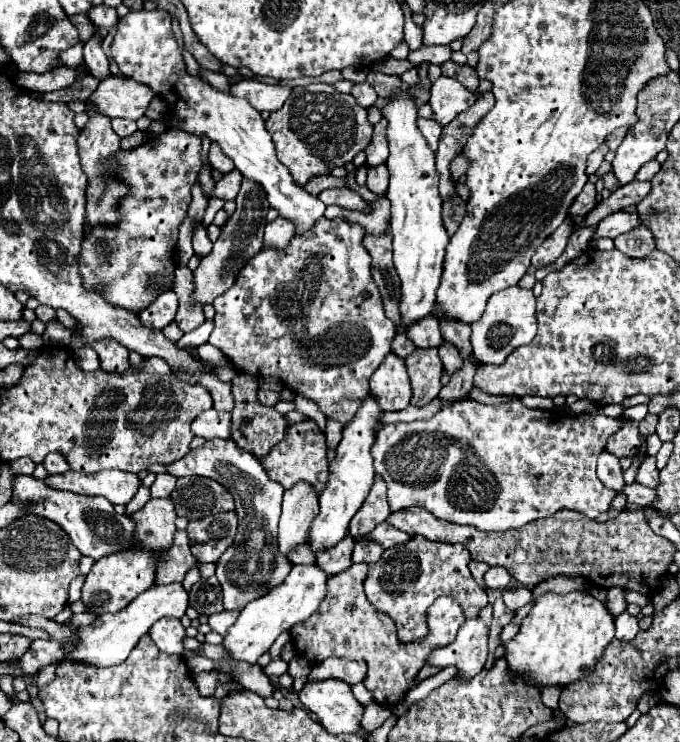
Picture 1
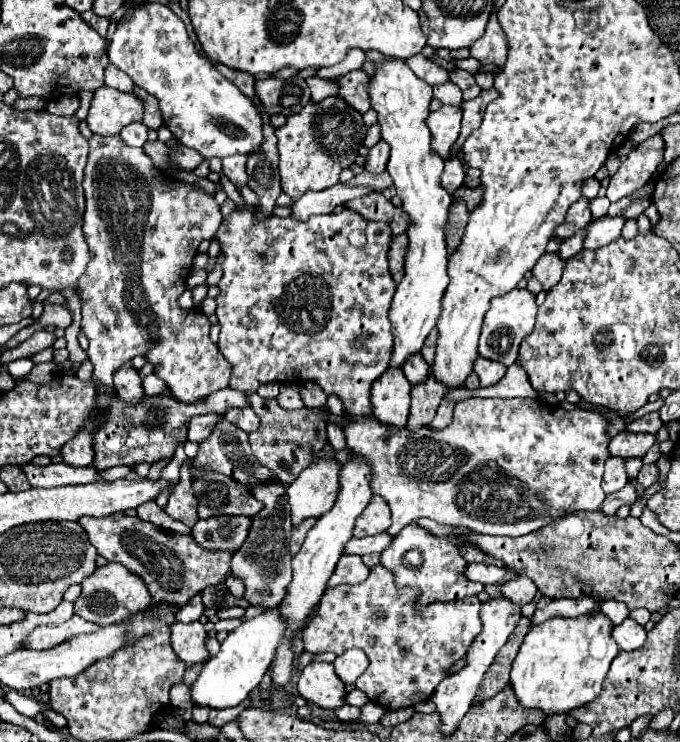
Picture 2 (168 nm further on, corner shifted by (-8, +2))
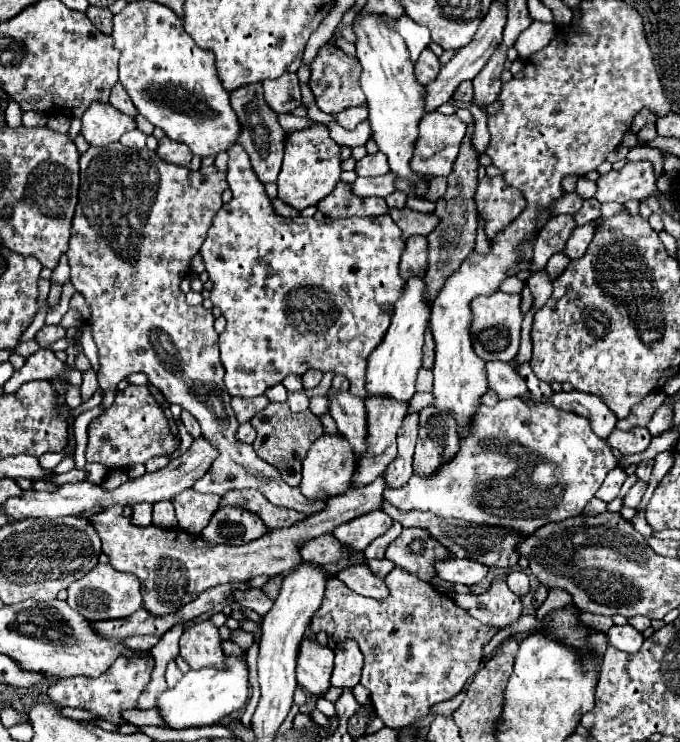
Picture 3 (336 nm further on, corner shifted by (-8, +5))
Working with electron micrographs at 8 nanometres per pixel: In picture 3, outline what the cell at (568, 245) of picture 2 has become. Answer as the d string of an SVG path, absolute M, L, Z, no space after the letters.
M560 251L560 253L556 253L556 255L552 255L550 257L550 261L546 263L546 269L548 269L548 275L552 277L552 279L556 279L562 271L564 271L564 267L570 263L570 259L566 259L566 255Z

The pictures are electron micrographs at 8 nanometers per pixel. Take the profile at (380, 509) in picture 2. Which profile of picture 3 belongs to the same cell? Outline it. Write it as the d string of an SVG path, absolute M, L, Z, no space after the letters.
M376 509L360 515L350 523L344 523L342 527L336 527L334 535L336 539L342 539L342 543L350 543L350 547L358 547L358 551L364 551L372 539L376 539L390 527L390 523L390 515L386 515L382 509Z

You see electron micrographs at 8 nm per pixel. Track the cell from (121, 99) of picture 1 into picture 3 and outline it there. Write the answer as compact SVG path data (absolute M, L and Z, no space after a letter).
M90 103L82 115L82 135L94 147L104 147L122 137L122 133L136 127L136 121L112 107L110 103Z

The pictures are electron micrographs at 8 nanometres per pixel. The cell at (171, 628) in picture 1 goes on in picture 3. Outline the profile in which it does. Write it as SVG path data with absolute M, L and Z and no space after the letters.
M196 621L188 625L180 637L180 657L192 667L220 667L224 653L220 647L218 627L210 621Z

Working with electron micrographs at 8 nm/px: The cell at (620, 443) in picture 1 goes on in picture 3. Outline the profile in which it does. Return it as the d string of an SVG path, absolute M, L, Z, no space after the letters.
M616 429L608 443L612 447L616 447L622 455L634 455L634 453L642 453L648 445L650 445L650 431L648 429L634 429L634 431L620 431Z

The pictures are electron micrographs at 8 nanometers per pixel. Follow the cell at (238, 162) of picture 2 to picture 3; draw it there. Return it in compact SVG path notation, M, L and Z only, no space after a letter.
M234 143L228 151L228 187L232 189L234 197L230 203L222 205L222 209L216 213L214 223L208 231L206 241L200 247L200 253L206 263L206 271L210 275L210 281L214 283L210 291L210 299L214 307L218 307L226 319L226 329L220 335L220 359L226 369L224 383L230 395L242 395L242 397L258 397L264 395L264 391L276 383L280 383L286 375L304 375L306 369L318 369L322 373L332 373L332 375L344 375L350 381L350 393L354 397L366 399L366 361L370 353L382 343L386 329L390 325L390 311L402 291L404 279L398 275L398 259L402 255L404 239L400 237L398 225L390 219L390 215L378 215L378 217L346 217L346 219L314 219L314 217L282 217L272 209L272 203L264 191L264 185L258 181L254 175L246 151Z

